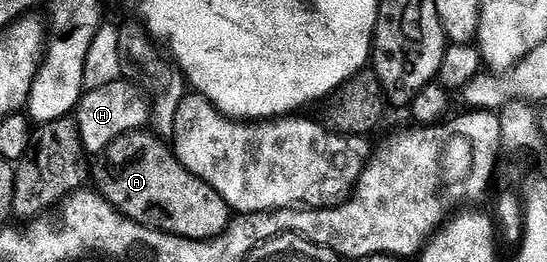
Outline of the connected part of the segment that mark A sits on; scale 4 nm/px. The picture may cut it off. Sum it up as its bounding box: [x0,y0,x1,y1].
[92,130,232,240]

